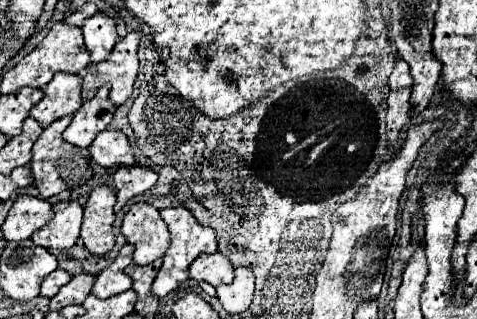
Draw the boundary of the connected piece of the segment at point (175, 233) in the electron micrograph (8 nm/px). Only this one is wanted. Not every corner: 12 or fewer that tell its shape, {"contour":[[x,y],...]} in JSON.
{"contour":[[184,207],[162,209],[170,247],[152,283],[166,297],[188,279],[202,251],[216,251],[216,231]]}

